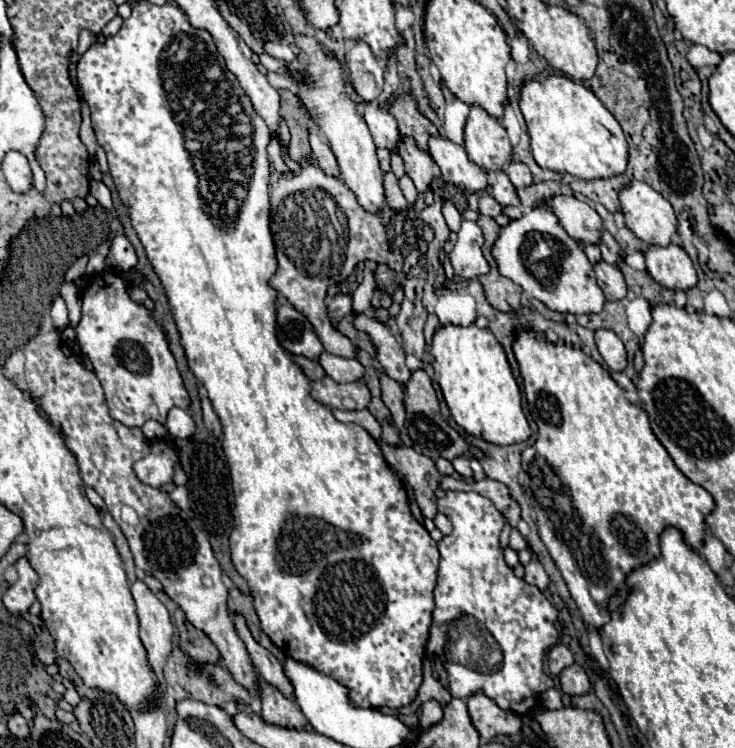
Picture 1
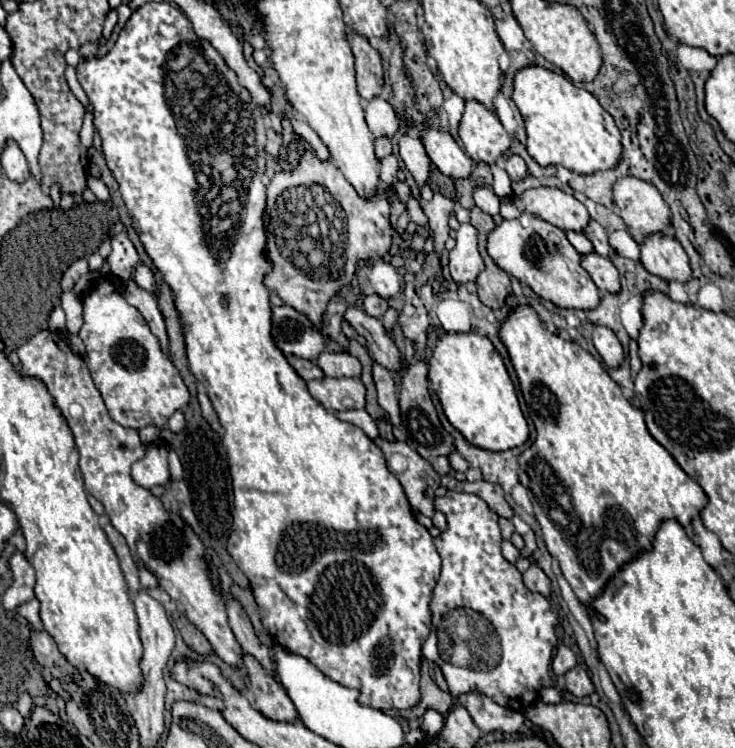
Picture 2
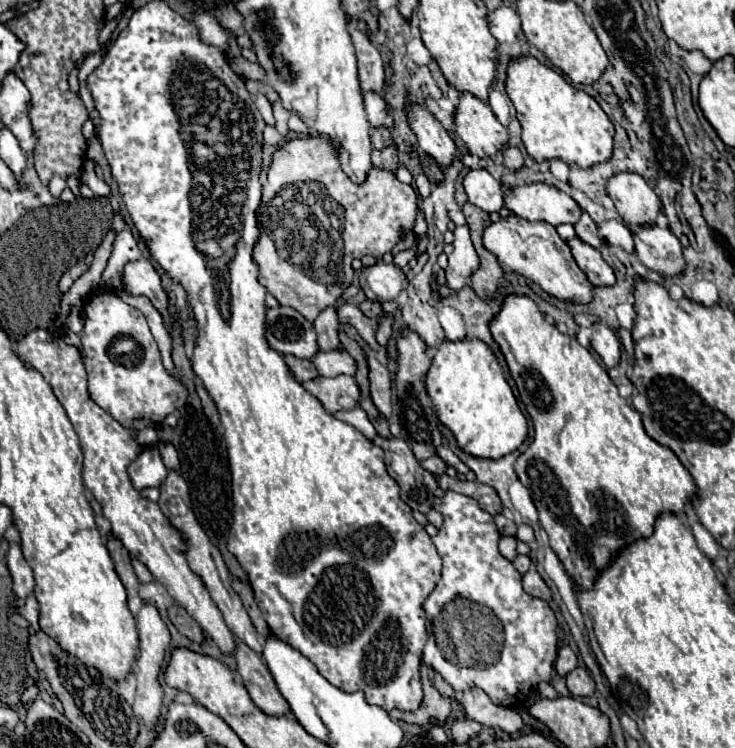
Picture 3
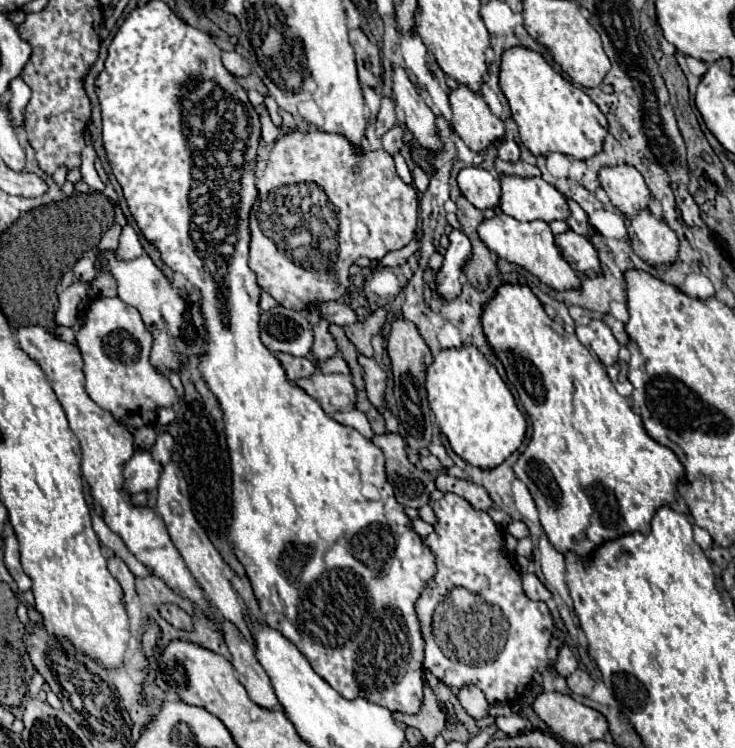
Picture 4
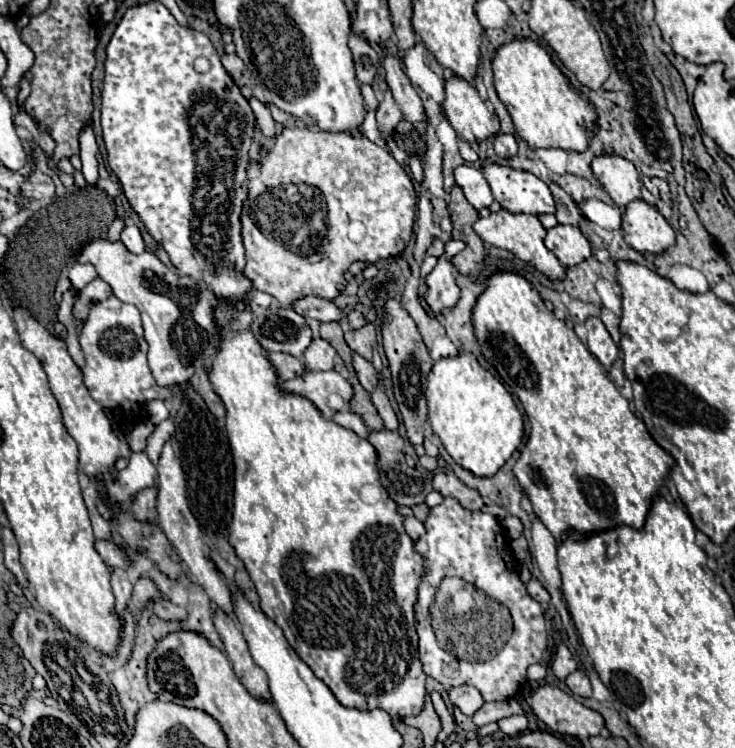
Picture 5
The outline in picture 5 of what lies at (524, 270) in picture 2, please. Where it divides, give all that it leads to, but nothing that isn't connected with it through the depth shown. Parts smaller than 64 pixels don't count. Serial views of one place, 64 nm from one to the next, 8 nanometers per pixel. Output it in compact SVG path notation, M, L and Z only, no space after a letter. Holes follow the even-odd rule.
M500 210L500 212L492 212L486 218L478 218L474 222L474 230L476 234L486 242L486 244L494 244L498 248L506 248L510 252L514 252L520 260L534 264L540 272L544 272L546 276L560 280L560 276L564 276L564 266L558 262L558 258L548 252L548 248L544 246L544 226L538 222L536 216L532 214L514 214L508 210Z

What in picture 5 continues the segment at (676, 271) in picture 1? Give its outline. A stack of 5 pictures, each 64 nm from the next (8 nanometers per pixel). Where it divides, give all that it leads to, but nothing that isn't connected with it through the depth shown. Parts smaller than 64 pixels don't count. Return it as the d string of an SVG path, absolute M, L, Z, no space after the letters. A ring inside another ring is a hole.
M632 200L622 212L622 236L642 254L656 254L674 244L674 230L648 202Z

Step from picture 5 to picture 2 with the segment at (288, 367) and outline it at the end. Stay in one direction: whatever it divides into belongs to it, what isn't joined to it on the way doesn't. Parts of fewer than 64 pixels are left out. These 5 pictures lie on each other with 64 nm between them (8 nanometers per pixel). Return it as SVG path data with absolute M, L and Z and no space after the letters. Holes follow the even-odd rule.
M286 356L286 358L288 358L288 364L296 370L296 374L298 374L302 380L306 380L306 382L324 376L322 370L320 370L314 362L310 362L310 360L300 360L300 358L296 358L296 356Z

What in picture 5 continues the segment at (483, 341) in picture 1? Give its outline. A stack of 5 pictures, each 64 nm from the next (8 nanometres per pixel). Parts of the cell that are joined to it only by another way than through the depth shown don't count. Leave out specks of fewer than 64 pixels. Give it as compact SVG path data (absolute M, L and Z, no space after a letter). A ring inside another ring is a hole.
M472 354L434 362L426 386L428 422L456 464L478 478L494 476L522 442L524 420L510 392Z

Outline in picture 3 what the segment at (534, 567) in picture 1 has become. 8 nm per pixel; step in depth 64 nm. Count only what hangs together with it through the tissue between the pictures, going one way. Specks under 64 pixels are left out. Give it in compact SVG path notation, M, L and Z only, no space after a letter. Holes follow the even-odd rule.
M528 570L524 574L524 592L534 596L534 598L542 598L546 602L552 600L552 592L550 588L544 584L544 580L540 578L540 574L536 570Z

